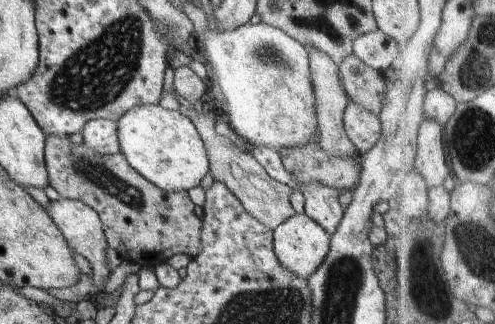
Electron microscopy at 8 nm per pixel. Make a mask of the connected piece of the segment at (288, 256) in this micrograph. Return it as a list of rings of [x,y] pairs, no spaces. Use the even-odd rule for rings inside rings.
[[[294,214],[288,218],[288,221],[278,225],[273,231],[272,249],[274,255],[278,257],[280,265],[284,265],[284,269],[288,269],[292,275],[308,279],[320,267],[322,261],[330,249],[331,235],[316,221],[312,221],[310,217]]]

